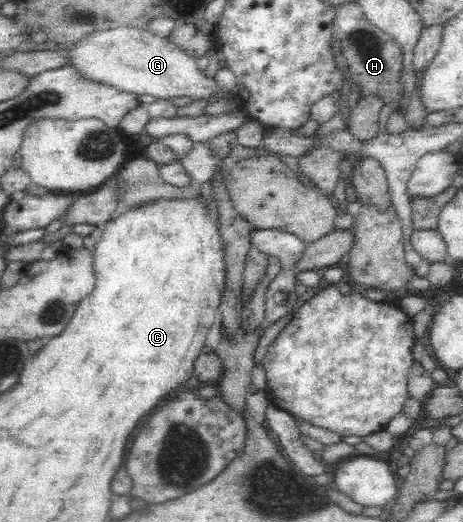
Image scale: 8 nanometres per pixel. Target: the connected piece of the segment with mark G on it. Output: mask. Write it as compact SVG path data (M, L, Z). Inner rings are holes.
M127 23L86 35L67 49L67 58L67 64L88 80L109 84L134 95L147 95L150 99L170 100L184 96L193 100L207 99L212 98L214 93L224 97L215 77L206 77L204 71L196 65L196 58L170 42L168 37L158 36L147 28L129 26Z

